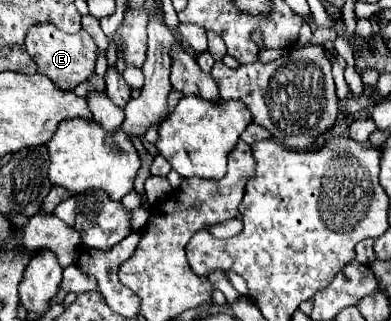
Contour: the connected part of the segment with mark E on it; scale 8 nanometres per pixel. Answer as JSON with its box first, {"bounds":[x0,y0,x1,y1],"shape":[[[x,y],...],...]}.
{"bounds":[26,22,96,90],"shape":[[[48,22],[36,24],[26,34],[26,50],[36,62],[38,72],[48,76],[62,90],[74,90],[80,82],[84,82],[94,74],[96,44],[86,30],[80,30],[76,34],[66,34],[58,30],[54,24],[48,24]]]}

